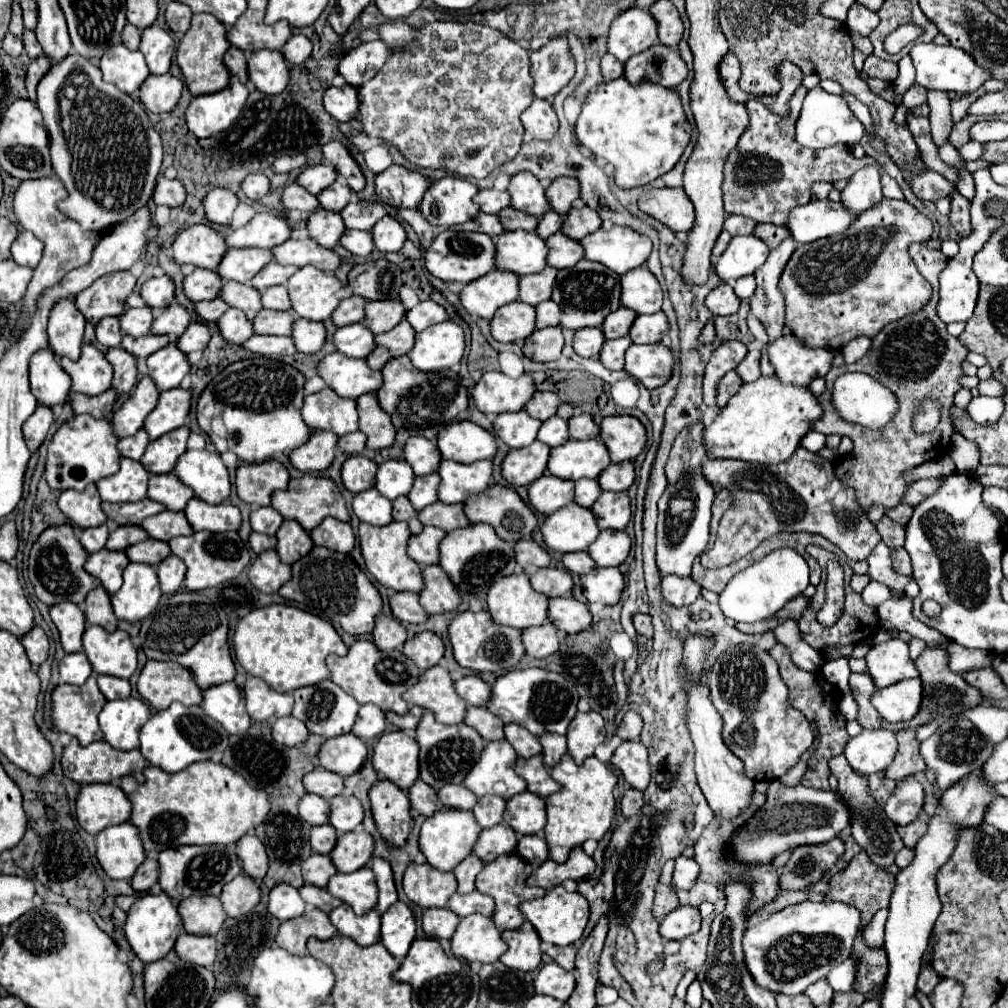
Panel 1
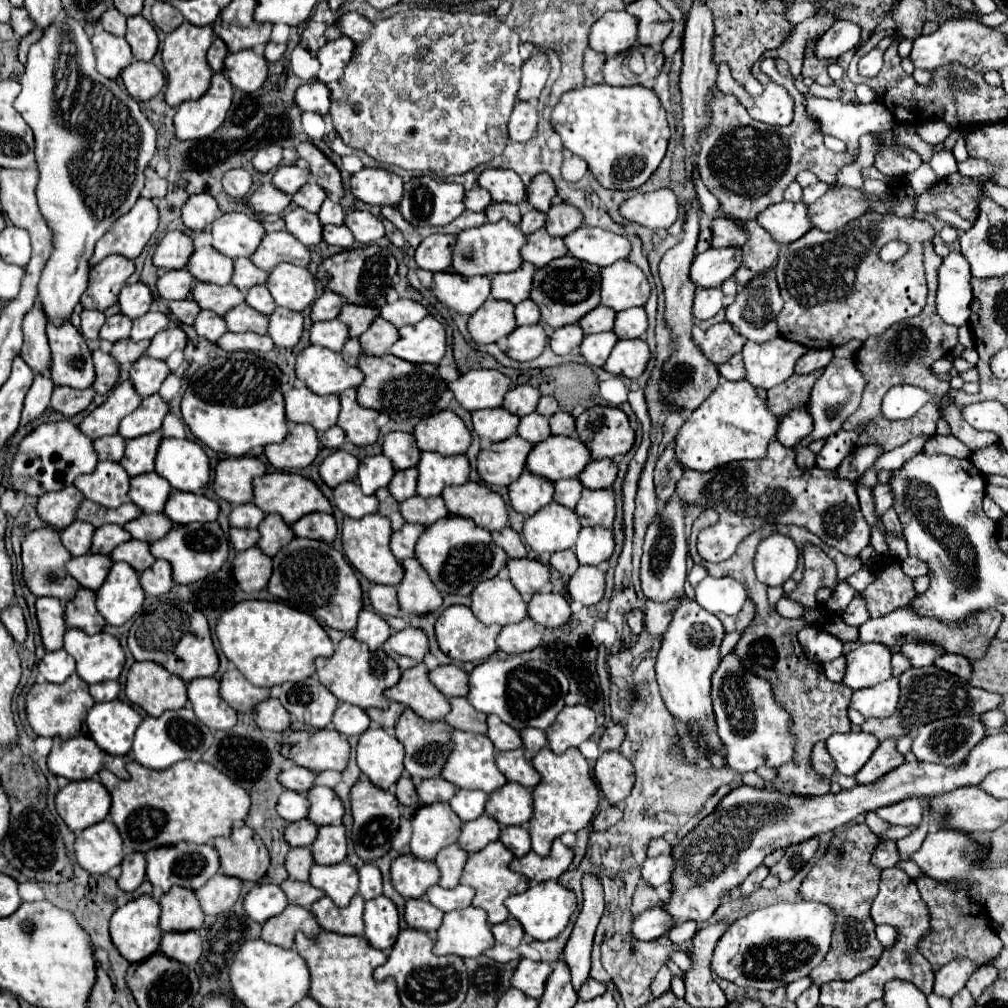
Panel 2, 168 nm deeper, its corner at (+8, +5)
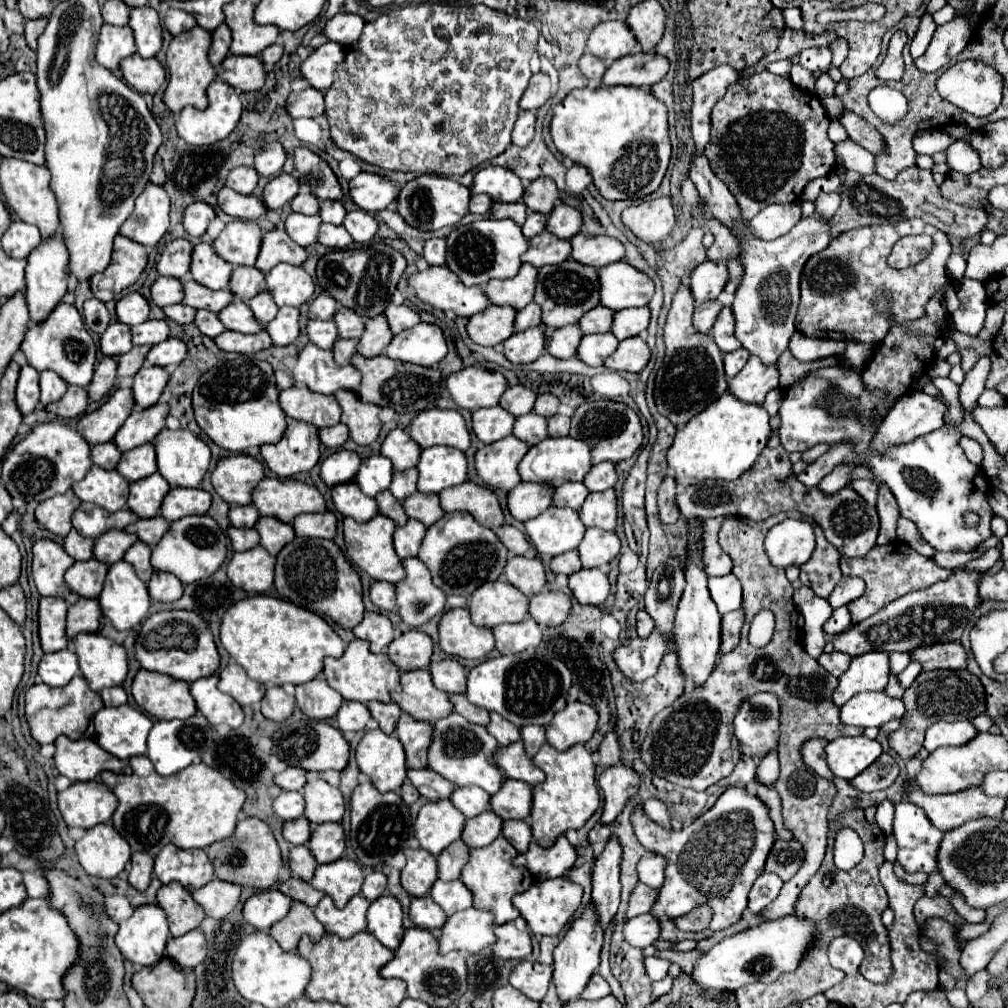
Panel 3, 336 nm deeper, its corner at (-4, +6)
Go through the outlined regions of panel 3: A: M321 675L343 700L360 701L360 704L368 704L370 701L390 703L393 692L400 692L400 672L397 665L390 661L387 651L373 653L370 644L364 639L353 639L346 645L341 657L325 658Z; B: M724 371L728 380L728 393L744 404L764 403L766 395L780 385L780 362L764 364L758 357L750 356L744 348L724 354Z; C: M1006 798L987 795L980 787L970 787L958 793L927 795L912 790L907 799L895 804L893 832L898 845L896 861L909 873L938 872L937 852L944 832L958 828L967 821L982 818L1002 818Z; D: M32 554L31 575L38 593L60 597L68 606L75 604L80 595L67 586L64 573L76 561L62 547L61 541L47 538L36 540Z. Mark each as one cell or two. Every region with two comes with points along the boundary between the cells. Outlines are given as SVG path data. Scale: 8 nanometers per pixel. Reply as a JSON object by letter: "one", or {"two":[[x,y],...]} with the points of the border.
{"A":"one","B":{"two":[[749,355],[744,366],[735,376],[728,380]]},"C":{"two":[[906,799],[917,804],[930,822],[943,832]]},"D":"one"}

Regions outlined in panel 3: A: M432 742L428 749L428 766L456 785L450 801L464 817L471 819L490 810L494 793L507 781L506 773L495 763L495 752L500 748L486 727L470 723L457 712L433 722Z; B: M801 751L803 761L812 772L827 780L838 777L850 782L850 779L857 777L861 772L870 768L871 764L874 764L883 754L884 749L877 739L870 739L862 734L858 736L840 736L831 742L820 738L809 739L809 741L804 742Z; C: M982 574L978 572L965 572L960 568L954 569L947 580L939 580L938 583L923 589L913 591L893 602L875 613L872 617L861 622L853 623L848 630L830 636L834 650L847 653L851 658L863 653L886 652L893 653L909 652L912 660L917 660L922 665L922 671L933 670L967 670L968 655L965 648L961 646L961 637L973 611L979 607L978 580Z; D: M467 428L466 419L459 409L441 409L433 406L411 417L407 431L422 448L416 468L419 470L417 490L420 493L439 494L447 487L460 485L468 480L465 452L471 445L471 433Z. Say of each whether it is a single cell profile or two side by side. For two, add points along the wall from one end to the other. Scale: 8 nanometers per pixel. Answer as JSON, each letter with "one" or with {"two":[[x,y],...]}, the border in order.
{"A":{"two":[[456,786],[475,785],[491,795]]},"B":{"two":[[828,742],[824,748],[825,759],[827,767],[835,777]]},"C":{"two":[[959,641],[936,642],[932,645],[915,648],[910,653]]},"D":{"two":[[422,449],[433,445],[448,445],[464,452]]}}

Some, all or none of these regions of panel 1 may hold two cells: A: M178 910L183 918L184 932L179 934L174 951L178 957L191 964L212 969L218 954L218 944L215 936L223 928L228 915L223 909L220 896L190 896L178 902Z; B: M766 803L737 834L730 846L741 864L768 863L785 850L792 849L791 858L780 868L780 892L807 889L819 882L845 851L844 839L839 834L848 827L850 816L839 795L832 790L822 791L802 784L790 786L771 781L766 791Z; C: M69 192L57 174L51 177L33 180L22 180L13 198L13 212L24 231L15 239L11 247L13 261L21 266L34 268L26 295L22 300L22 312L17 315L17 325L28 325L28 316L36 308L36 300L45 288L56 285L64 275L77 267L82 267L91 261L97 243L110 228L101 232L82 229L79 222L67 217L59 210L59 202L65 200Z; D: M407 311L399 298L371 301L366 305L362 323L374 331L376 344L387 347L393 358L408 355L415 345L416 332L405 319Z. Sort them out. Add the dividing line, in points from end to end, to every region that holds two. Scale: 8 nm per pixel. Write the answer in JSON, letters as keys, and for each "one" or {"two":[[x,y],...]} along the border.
{"A":{"two":[[184,931],[199,934],[214,936]]},"B":{"two":[[838,836],[816,844],[800,844],[792,849]]},"C":{"two":[[24,230],[29,230],[43,245],[40,261],[33,267]]},"D":{"two":[[404,319],[390,328],[376,336]]}}

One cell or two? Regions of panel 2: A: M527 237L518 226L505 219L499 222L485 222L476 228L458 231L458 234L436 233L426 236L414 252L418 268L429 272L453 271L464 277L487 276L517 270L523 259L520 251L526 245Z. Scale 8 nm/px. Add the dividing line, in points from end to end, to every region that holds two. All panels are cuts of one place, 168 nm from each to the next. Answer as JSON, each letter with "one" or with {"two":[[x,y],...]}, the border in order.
{"A":{"two":[[455,235],[454,243],[451,246],[451,269]]}}

